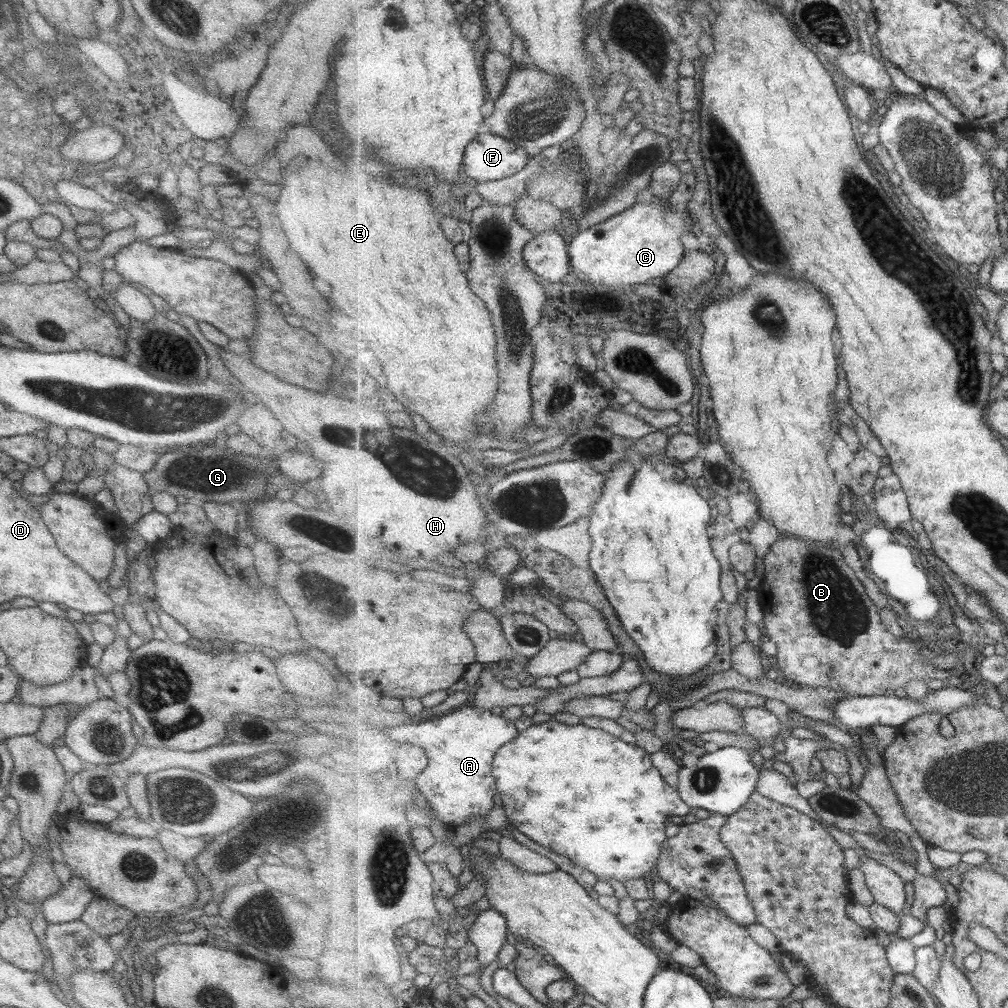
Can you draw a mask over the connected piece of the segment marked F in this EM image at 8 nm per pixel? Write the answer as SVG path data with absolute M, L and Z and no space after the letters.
M479 133L465 150L464 172L478 184L504 179L523 170L530 157L531 152L507 138Z

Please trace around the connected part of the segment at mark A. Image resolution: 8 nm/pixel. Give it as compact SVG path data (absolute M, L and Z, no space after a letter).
M465 706L454 713L436 717L435 719L416 723L403 720L397 728L397 739L401 743L411 743L425 749L429 757L429 766L415 780L416 788L425 796L428 804L443 823L453 824L458 829L471 816L484 818L487 812L495 806L495 794L498 793L496 776L493 774L494 758L507 743L513 742L520 732L515 728L514 721L506 721L501 715L495 716L490 711L473 709Z

